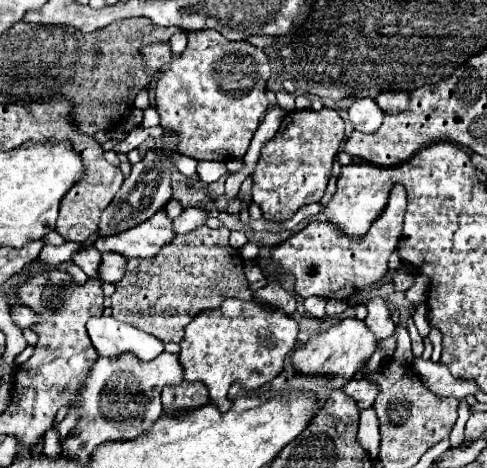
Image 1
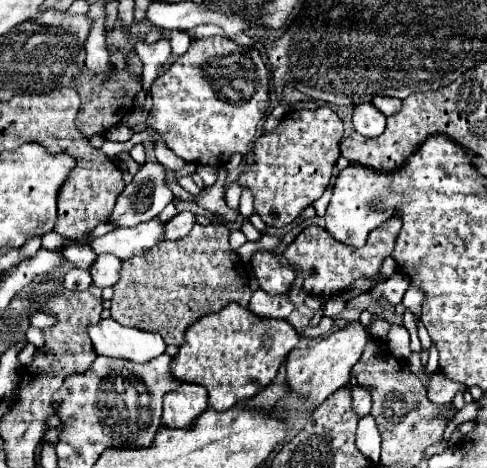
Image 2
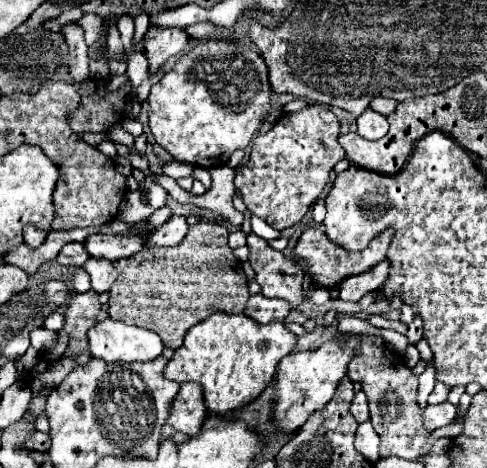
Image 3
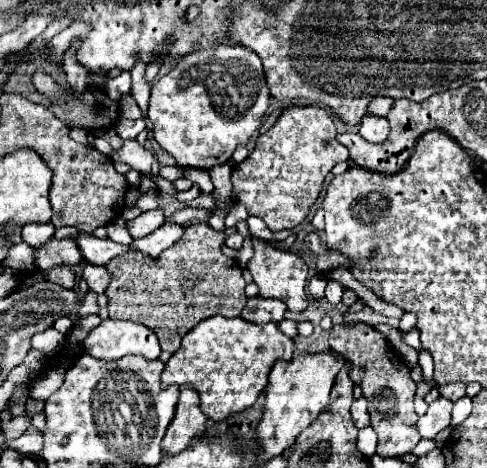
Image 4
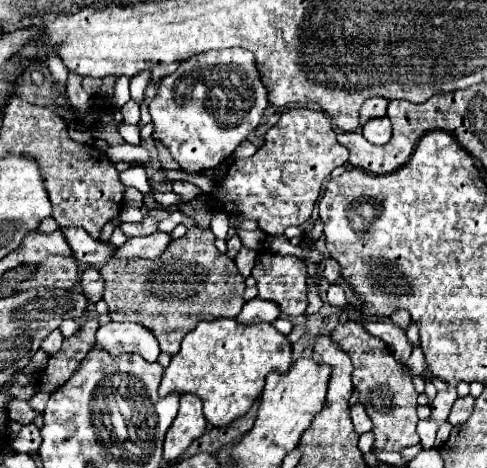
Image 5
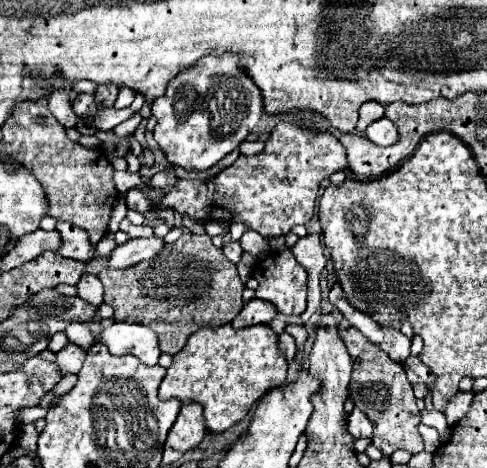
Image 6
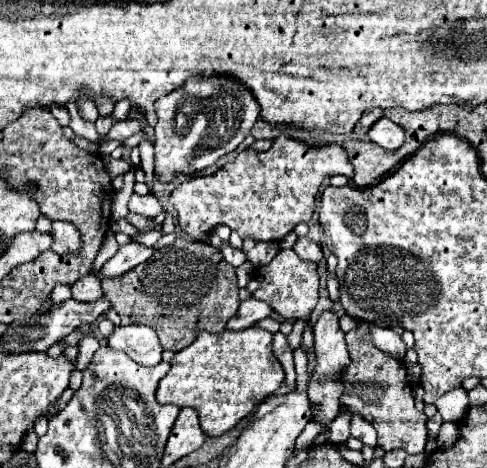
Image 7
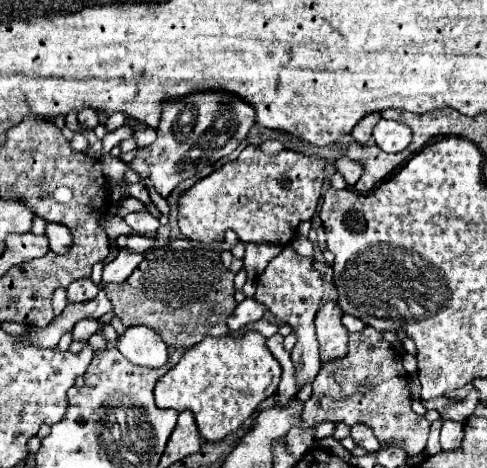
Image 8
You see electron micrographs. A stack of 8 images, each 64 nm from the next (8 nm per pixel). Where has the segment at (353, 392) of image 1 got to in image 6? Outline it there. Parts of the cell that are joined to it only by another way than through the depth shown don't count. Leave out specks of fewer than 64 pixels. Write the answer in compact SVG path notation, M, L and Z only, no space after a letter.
M354 408L352 414L348 416L348 432L352 432L354 438L368 438L368 440L372 440L372 422L364 416L364 412Z

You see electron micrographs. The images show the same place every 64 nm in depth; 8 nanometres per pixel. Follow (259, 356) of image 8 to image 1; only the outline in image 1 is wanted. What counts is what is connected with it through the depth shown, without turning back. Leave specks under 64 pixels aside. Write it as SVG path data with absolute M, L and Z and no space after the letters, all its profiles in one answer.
M228 298L228 300L224 300L224 304L218 310L202 312L188 324L186 336L180 342L182 350L178 354L178 360L184 368L184 380L186 382L198 380L198 382L206 384L206 388L210 390L210 400L222 412L226 412L230 408L228 390L232 384L238 382L246 392L252 392L252 390L266 386L272 378L276 378L282 372L286 356L296 348L296 340L298 340L296 334L298 334L298 322L294 318L290 318L288 314L284 314L280 310L270 310L268 306L262 306L254 300L244 302L244 300Z

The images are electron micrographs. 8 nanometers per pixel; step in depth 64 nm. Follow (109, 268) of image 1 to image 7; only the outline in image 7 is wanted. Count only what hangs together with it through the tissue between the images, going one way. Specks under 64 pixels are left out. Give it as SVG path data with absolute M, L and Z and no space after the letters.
M88 274L88 276L80 278L76 284L72 284L70 290L72 290L72 298L78 302L92 302L102 296L100 278L96 274Z

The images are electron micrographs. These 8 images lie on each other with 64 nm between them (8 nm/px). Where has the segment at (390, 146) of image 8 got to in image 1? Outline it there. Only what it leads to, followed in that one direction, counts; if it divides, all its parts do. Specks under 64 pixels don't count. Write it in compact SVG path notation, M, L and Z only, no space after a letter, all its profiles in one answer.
M362 98L362 100L354 100L352 108L348 110L348 118L350 118L354 130L372 134L380 128L380 124L384 120L384 112L380 112L378 104L372 98Z

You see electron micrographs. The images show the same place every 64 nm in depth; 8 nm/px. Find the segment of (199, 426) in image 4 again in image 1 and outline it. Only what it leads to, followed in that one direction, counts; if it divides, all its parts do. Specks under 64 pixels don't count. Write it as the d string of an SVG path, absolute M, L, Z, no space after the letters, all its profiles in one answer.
M182 382L180 386L166 386L162 390L162 406L166 414L178 414L180 410L196 410L208 402L210 402L208 390L200 382L194 384Z

